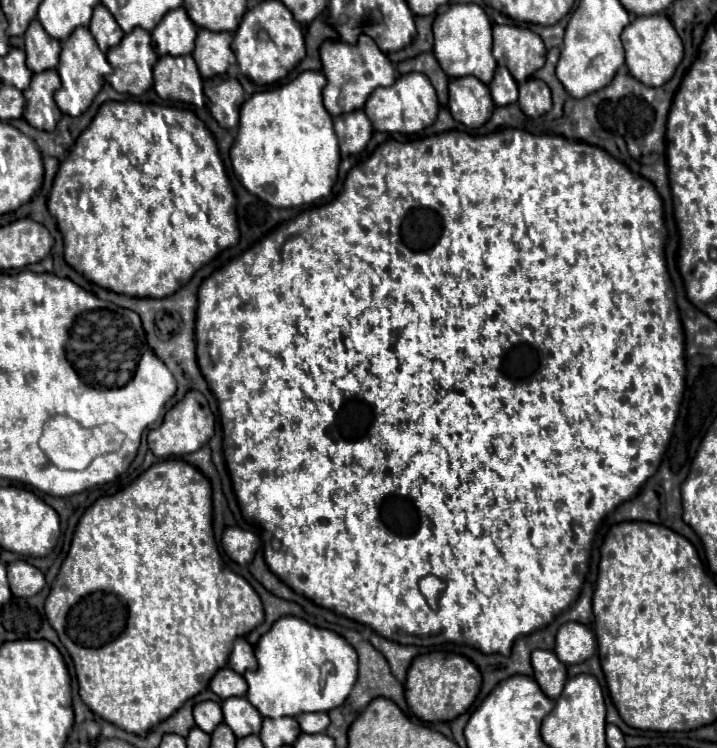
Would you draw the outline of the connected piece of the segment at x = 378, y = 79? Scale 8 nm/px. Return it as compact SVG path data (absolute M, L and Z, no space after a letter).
M360 34L356 44L348 44L342 40L324 40L324 44L320 46L320 60L322 72L328 78L328 84L322 92L324 106L332 116L362 108L372 90L396 82L396 70L392 60L366 34Z

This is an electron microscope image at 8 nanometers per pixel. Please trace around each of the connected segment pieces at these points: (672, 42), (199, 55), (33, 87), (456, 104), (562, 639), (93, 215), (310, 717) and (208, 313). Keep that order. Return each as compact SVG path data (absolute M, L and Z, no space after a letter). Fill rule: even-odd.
M660 14L638 16L632 24L624 28L622 44L626 50L626 66L630 74L646 86L662 86L664 82L668 82L684 56L680 36L676 34L670 20Z
M206 28L198 30L196 48L194 48L192 56L198 64L202 78L224 74L236 62L230 42L232 42L230 32L212 32Z
M44 70L32 76L30 88L24 90L24 120L38 130L54 130L62 112L54 102L54 92L62 86L56 70Z
M474 76L452 78L448 84L448 108L456 122L478 128L494 112L494 100L484 82Z
M566 622L556 634L554 652L564 664L584 662L596 654L596 636L580 622Z
M134 100L126 102L104 102L90 122L90 126L78 136L74 148L70 150L68 158L60 164L58 174L54 178L54 186L48 196L48 210L58 222L58 228L64 236L64 258L66 262L76 268L82 276L86 276L90 282L108 288L116 294L136 296L136 298L164 298L172 292L180 290L196 270L200 270L206 262L210 262L218 252L224 248L238 244L238 222L234 214L236 196L232 192L232 186L228 182L228 176L224 172L224 164L218 154L218 146L206 124L190 110L172 108L172 106L158 106L158 104L142 104Z
M310 712L310 714L300 714L296 716L302 732L326 732L330 718L326 712Z
M504 128L504 130L496 130L496 132L490 132L490 134L484 134L484 136L474 136L474 134L468 134L468 132L462 132L462 130L450 130L450 132L442 132L442 134L434 134L434 136L428 136L428 138L420 138L420 140L418 140L418 138L416 138L416 140L408 140L408 142L400 142L400 140L394 140L394 138L390 138L390 140L388 140L388 142L384 142L384 144L380 144L380 146L378 146L378 148L376 148L376 150L374 150L374 154L372 154L372 156L370 156L370 158L368 158L368 160L366 160L366 162L362 162L362 164L360 164L360 166L354 166L354 168L352 168L352 170L350 170L350 172L348 172L348 178L346 178L346 182L344 182L344 188L342 188L342 192L340 192L340 194L338 194L338 196L336 196L336 198L334 198L334 200L330 200L330 202L326 202L326 204L322 204L322 206L314 206L314 208L308 208L308 210L304 210L304 212L302 212L302 214L300 214L300 216L296 216L296 218L294 218L294 220L290 220L290 222L283 222L283 223L281 223L281 224L280 224L280 225L278 225L278 226L277 226L277 227L276 227L276 228L274 228L274 229L273 229L273 230L272 230L272 231L271 231L271 232L269 232L269 233L268 233L268 234L267 234L267 235L266 235L266 236L264 236L264 237L263 237L263 238L262 238L262 240L260 240L260 242L258 242L258 244L254 244L254 246L252 246L252 248L248 248L248 250L246 250L246 252L244 252L244 254L240 254L240 255L239 255L239 256L237 256L237 257L235 257L235 258L233 258L233 259L231 259L231 260L230 260L230 261L228 261L228 262L227 262L227 263L226 263L226 264L225 264L225 265L224 265L224 266L222 266L222 267L221 267L221 268L219 268L219 269L217 269L217 270L216 270L216 271L215 271L215 272L214 272L214 273L213 273L213 274L212 274L212 275L211 275L211 276L208 276L208 278L206 278L206 280L204 280L204 282L202 282L202 286L200 286L200 290L198 290L198 312L196 312L196 354L198 354L198 364L200 364L200 370L202 370L202 374L204 374L204 378L206 378L206 380L208 380L208 384L210 384L210 388L212 388L212 392L214 392L214 396L216 396L216 400L218 400L218 410L220 410L220 416L222 416L222 418L220 418L220 424L222 424L222 436L224 436L224 438L222 438L222 450L224 450L224 458L226 458L226 466L228 466L228 470L230 470L230 478L232 478L232 486L234 486L234 492L236 492L236 498L238 498L238 504L240 504L240 510L242 510L242 514L244 514L244 518L246 518L246 520L250 520L250 522L254 522L254 524L256 524L256 528L258 528L258 532L260 532L260 538L262 538L262 542L264 542L264 558L266 558L266 564L268 564L268 568L270 568L270 570L272 570L272 572L274 572L274 574L276 574L276 576L278 576L278 578L280 578L280 580L282 580L282 582L284 582L284 584L288 584L288 586L290 586L290 588L292 588L292 590L294 590L294 592L298 592L298 594L304 594L304 596L306 596L306 598L310 598L310 600L312 600L312 602L314 602L314 604L318 604L318 606L322 606L322 608L328 608L328 610L334 610L334 612L338 612L338 614L344 614L344 616L348 616L348 618L350 618L350 620L356 620L356 622L360 622L360 624L366 624L366 626L370 626L370 628L374 628L374 630L376 630L376 632L378 632L378 634L380 634L380 636L384 636L384 638L388 638L388 640L396 640L396 642L398 642L398 644L416 644L416 638L424 638L424 636L432 636L432 638L438 638L438 640L446 640L446 642L456 642L456 644L468 644L468 646L474 646L474 648L478 648L478 650L480 650L480 652L484 652L484 654L502 654L502 656L508 656L508 652L510 652L510 648L512 648L512 644L514 644L514 640L516 640L516 638L518 638L518 636L526 636L526 634L530 634L530 632L534 632L534 630L538 630L538 628L544 628L544 626L546 626L546 624L550 624L550 622L552 622L552 620L554 620L554 618L556 618L556 616L558 616L558 614L560 614L560 612L564 612L564 610L566 610L566 608L568 608L568 606L570 606L570 604L572 604L572 602L574 602L574 600L576 600L576 598L578 598L578 594L580 594L580 588L582 588L582 582L584 582L584 576L586 576L586 572L588 572L588 556L590 556L590 546L592 546L592 538L594 538L594 532L596 532L596 526L598 526L598 524L600 524L600 520L602 520L602 518L604 518L604 516L606 516L606 514L608 514L608 512L612 512L612 510L614 510L614 508L616 508L616 506L620 506L620 504L622 504L622 502L626 502L626 500L630 500L630 498L634 498L634 496L636 496L636 494L638 494L638 492L640 492L640 488L642 488L642 484L644 484L644 482L646 482L646 480L648 480L648 478L650 478L650 476L652 476L652 474L654 474L654 472L656 472L656 468L658 468L658 466L660 466L660 460L662 460L662 454L664 454L664 448L666 448L666 446L668 446L668 442L664 442L664 438L666 438L666 436L668 436L668 428L672 428L672 426L670 426L670 424L672 424L672 422L674 422L674 420L664 420L664 418L666 418L666 414L668 414L668 404L672 404L672 400L674 400L674 398L676 398L676 400L680 400L680 398L682 398L682 392L684 392L684 328L682 328L682 322L680 322L680 316L678 316L678 308L676 308L676 300L674 300L674 290L672 290L672 284L670 284L670 276L668 276L668 270L666 270L666 240L668 240L668 232L666 232L666 226L664 226L664 218L662 218L662 198L660 198L660 194L658 194L658 192L656 192L656 188L654 188L654 184L652 184L652 182L650 182L650 180L644 180L644 178L642 178L642 176L636 176L636 174L634 174L634 172L630 172L630 170L628 170L628 168L626 168L626 166L624 166L624 164L622 164L622 162L620 162L620 160L616 160L616 158L614 158L614 156L610 156L610 154L608 154L608 152L606 152L606 150L604 150L604 148L600 148L600 146L592 146L592 144L588 144L588 142L578 142L578 140L568 140L568 138L564 138L564 136L550 136L550 134L530 134L530 132L526 132L526 130L516 130L516 128ZM426 574L434 574L434 576L438 576L438 578L440 578L440 580L442 580L442 582L444 582L444 584L448 584L448 588L450 588L450 586L454 586L454 594L452 594L452 592L450 592L450 590L448 590L448 588L446 588L446 594L442 594L442 598L440 598L440 604L438 604L438 606L436 606L436 610L434 610L434 608L430 608L430 606L428 606L428 602L426 602L426 598L424 598L424 594L422 594L422 592L420 592L420 590L418 590L418 580L420 580L420 576L426 576Z

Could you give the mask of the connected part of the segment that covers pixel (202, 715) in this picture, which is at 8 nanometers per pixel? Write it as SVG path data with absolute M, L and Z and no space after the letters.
M206 700L194 706L194 720L196 726L202 728L204 732L212 732L220 722L222 722L222 708L214 700Z

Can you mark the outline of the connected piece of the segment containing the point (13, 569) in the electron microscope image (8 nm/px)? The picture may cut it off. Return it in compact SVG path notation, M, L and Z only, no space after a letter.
M16 560L8 564L8 582L14 596L28 598L42 590L44 574L26 560Z

